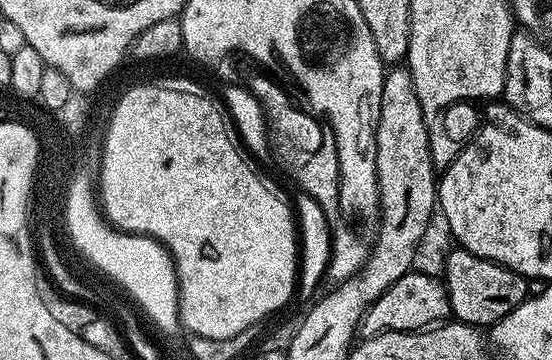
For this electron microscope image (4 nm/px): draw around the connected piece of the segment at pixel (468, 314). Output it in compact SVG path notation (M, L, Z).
M456 250L446 257L445 275L443 274L449 310L456 322L488 329L507 317L507 313L511 313L511 309L519 306L529 295L529 284L525 276L470 251Z

